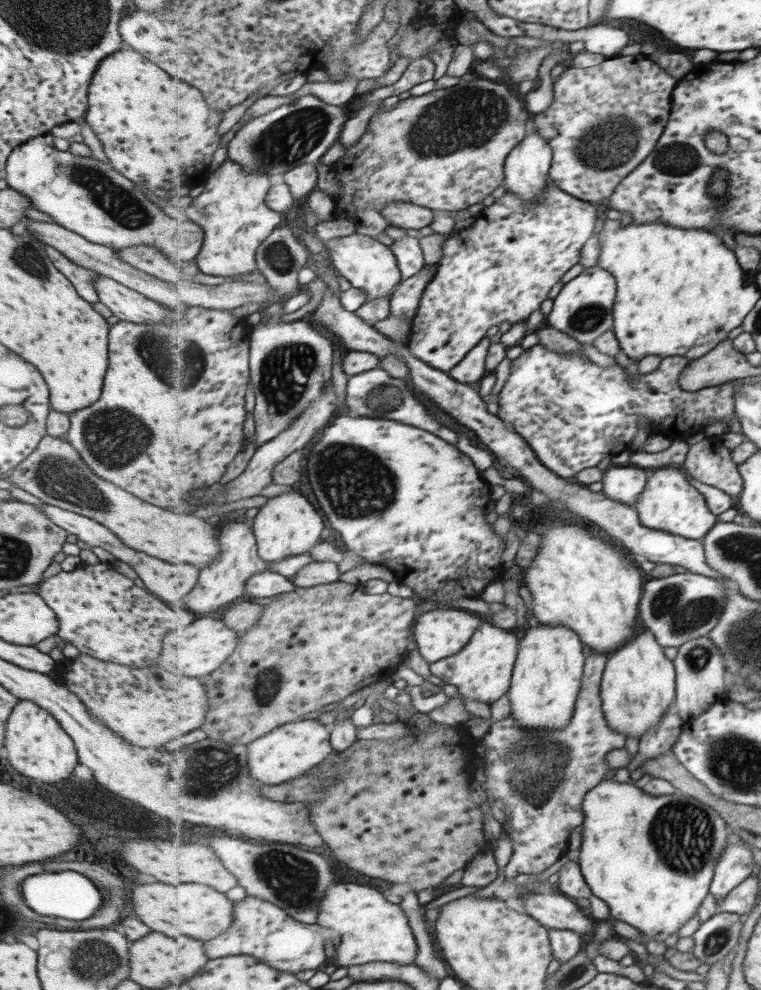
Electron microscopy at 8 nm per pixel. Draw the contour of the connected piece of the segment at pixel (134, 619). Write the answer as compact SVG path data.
M81 564L71 571L59 571L42 579L33 589L57 619L56 636L75 646L80 653L131 668L157 665L161 644L159 638L173 628L183 630L197 620L197 616L187 612L186 607L185 610L173 610L171 604L166 604L145 588L135 587L131 579L115 571L113 564Z

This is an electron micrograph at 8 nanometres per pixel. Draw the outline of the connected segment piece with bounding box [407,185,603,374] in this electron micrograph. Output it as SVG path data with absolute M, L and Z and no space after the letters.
M557 185L546 188L538 202L525 202L516 196L516 194L507 191L501 198L495 200L491 206L485 208L482 215L479 215L478 219L471 226L465 230L453 230L452 236L444 244L444 255L441 262L437 265L437 272L427 285L417 314L412 320L412 334L409 336L409 340L407 340L407 346L413 352L413 357L417 357L419 360L423 360L423 362L433 366L433 368L448 374L453 368L457 367L457 364L461 364L461 361L465 360L465 356L468 356L469 352L472 352L473 348L481 340L485 340L489 328L498 326L501 322L505 322L505 320L509 323L516 323L523 319L527 320L533 312L539 311L541 304L547 298L550 298L551 289L563 278L566 272L569 272L576 264L579 264L583 244L595 234L597 216L602 216L602 212L597 212L597 208L601 210L603 207L597 203L581 200L565 192L564 189L559 188Z

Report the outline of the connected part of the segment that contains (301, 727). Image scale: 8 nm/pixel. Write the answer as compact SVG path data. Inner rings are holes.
M303 719L284 724L260 739L248 742L249 746L246 747L251 776L263 782L262 785L278 785L291 782L295 778L303 778L302 774L319 766L329 754L335 753L330 731L329 725L321 724L317 719Z

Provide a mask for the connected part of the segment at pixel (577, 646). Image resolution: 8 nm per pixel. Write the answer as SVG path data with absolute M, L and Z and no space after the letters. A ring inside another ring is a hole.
M542 624L525 629L509 692L511 714L523 728L544 731L566 728L576 711L587 655L588 648L576 630Z

